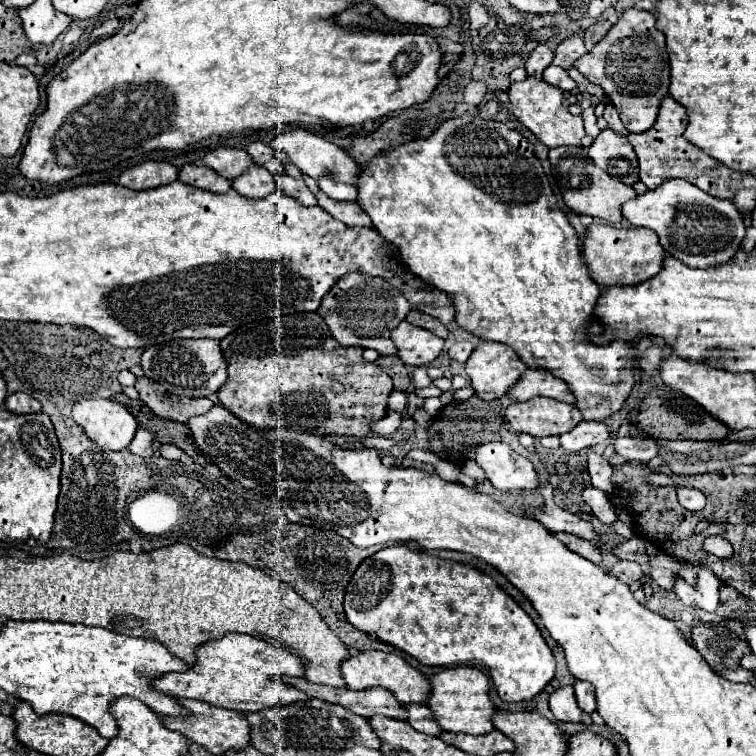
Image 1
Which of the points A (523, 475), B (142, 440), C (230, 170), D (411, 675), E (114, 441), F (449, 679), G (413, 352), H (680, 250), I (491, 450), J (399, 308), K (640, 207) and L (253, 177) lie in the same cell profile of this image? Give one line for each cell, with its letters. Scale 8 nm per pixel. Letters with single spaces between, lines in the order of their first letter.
A I
B
C
D
E
F
G
H K
J
L

